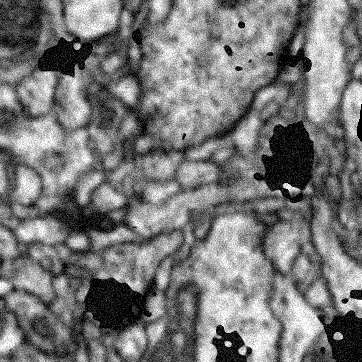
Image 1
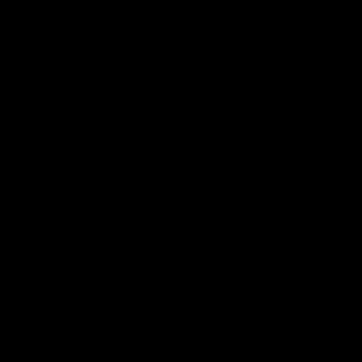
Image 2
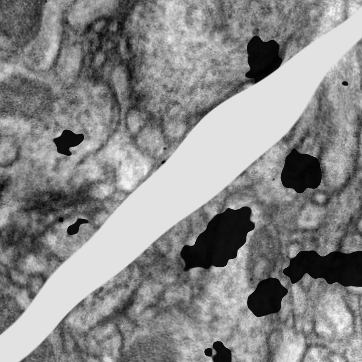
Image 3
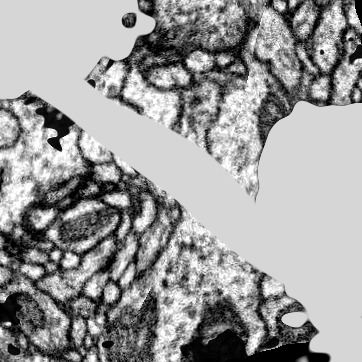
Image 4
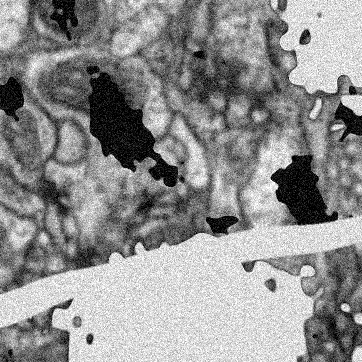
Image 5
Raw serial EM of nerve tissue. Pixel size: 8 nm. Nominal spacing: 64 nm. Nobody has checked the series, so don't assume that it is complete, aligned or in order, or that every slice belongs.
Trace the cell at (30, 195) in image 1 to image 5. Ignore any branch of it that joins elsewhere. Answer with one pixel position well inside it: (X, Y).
(72, 142)

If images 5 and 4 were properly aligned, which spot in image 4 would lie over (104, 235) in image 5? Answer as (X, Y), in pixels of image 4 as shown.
(31, 223)

